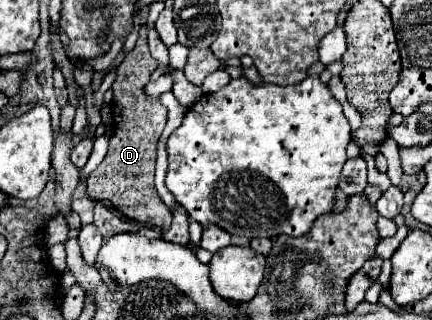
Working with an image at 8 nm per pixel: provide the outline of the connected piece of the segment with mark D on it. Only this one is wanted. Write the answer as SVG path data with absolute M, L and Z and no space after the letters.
M141 27L135 49L125 55L123 63L117 67L115 73L117 77L113 83L113 135L103 163L87 179L87 193L95 201L107 201L107 205L115 207L125 217L137 223L155 225L167 231L173 215L159 199L153 185L157 141L167 121L167 109L159 103L157 97L149 97L145 93L145 85L151 81L151 73L155 69L157 61L149 55L147 47L147 27Z

